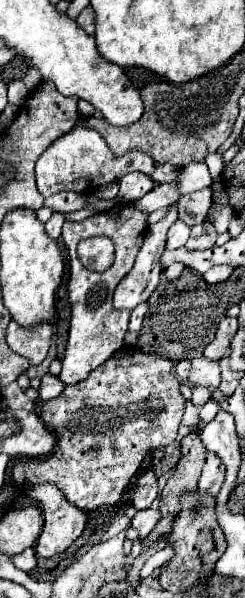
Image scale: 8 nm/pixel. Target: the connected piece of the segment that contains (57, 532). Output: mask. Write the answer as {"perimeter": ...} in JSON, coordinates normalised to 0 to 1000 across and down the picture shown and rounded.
{"perimeter":[[[220,809],[139,813],[106,826],[139,833],[180,856],[171,893],[139,916],[147,926],[163,933],[212,933],[220,926],[278,920],[343,886],[351,856],[286,843],[253,819]]]}

